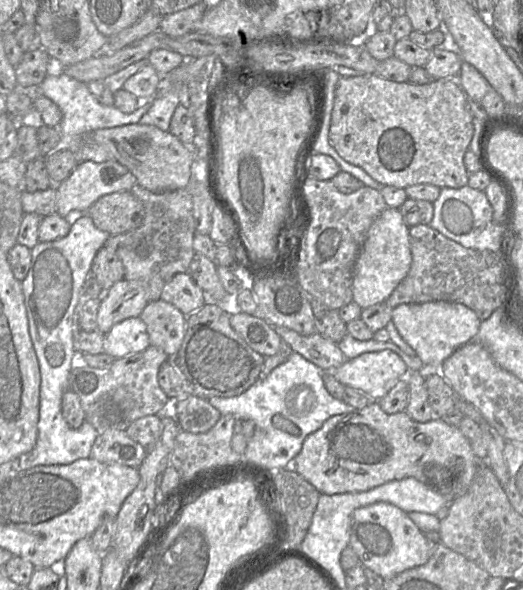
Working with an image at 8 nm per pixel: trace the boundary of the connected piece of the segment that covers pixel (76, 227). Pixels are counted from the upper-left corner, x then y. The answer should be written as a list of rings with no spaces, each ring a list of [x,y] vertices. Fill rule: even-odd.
[[[84,213],[73,217],[69,233],[65,237],[49,242],[39,242],[31,250],[31,264],[27,276],[22,281],[22,291],[29,333],[39,364],[41,384],[37,440],[31,451],[19,456],[20,470],[39,465],[68,465],[78,459],[90,458],[92,446],[99,436],[98,430],[86,420],[77,429],[69,427],[62,414],[62,397],[69,389],[69,376],[73,358],[76,355],[74,338],[81,331],[78,326],[81,290],[86,278],[91,273],[91,266],[97,252],[104,247],[110,236],[109,233],[99,230],[91,217]]]

